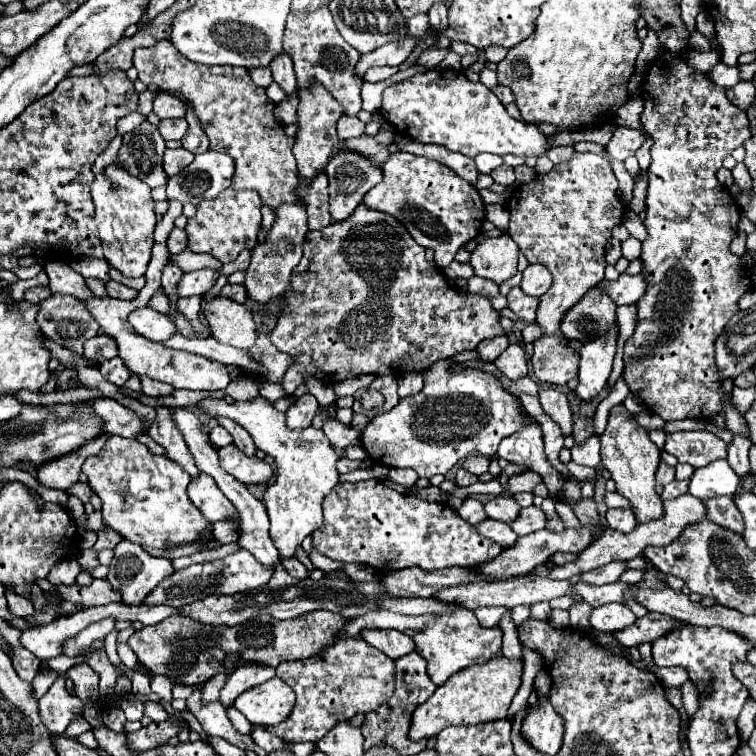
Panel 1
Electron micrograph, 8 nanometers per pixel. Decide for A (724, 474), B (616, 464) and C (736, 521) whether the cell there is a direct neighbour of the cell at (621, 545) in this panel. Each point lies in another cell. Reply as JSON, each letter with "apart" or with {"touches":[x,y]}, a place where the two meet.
{"A":{"touches":[695,497]},"B":{"touches":[655,519]},"C":{"touches":[705,508]}}

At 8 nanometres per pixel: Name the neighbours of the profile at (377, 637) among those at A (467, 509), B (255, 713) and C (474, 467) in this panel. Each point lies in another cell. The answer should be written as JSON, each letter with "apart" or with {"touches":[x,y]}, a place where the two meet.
{"A":"apart","B":"apart","C":"apart"}

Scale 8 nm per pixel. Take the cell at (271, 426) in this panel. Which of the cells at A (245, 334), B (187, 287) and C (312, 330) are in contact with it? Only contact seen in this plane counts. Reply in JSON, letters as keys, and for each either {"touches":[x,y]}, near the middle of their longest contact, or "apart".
{"A":"apart","B":"apart","C":{"touches":[266,399]}}

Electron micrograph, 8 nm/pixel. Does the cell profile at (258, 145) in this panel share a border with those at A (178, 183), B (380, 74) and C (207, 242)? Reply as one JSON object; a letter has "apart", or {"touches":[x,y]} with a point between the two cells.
{"A":{"touches":[232,159]},"B":"apart","C":{"touches":[249,189]}}

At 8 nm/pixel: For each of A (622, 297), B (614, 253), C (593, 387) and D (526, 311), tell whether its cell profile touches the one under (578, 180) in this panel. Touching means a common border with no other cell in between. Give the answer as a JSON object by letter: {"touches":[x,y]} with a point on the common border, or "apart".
{"A":{"touches":[597,283]},"B":{"touches":[605,250]},"C":{"touches":[579,363]},"D":{"touches":[536,310]}}

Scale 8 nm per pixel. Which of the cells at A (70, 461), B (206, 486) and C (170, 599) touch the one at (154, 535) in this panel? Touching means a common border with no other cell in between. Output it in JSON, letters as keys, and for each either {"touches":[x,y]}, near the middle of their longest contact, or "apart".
{"A":{"touches":[95,453]},"B":{"touches":[196,506]},"C":"apart"}

